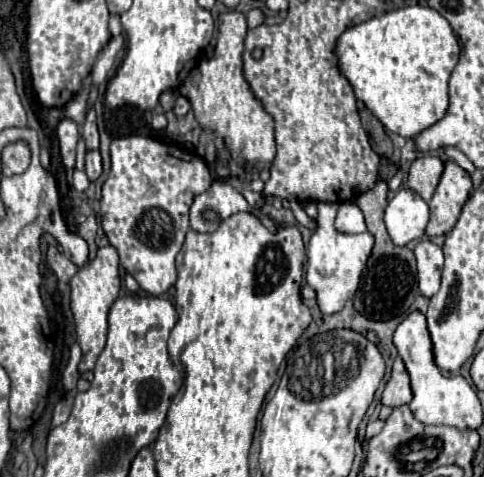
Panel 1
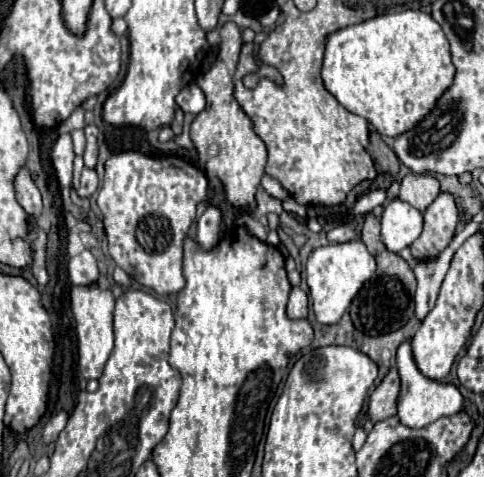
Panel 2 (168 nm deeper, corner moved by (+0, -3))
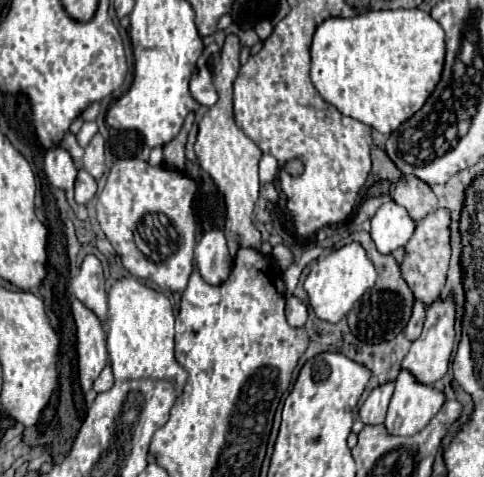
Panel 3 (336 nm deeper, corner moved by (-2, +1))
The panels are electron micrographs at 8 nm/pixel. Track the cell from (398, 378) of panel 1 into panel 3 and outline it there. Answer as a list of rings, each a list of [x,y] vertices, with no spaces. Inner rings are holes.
[[[387,382],[383,386],[377,386],[369,396],[367,400],[363,402],[363,406],[359,408],[359,418],[363,424],[381,424],[385,420],[385,412],[387,412],[387,406],[389,406],[389,400],[391,400],[391,394],[393,394],[393,382]]]

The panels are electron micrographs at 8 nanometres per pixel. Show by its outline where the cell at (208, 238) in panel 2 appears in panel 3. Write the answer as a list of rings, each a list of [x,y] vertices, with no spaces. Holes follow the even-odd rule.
[[[209,230],[195,246],[195,266],[203,280],[211,286],[223,284],[231,274],[233,258],[229,256],[227,240],[221,230]]]

